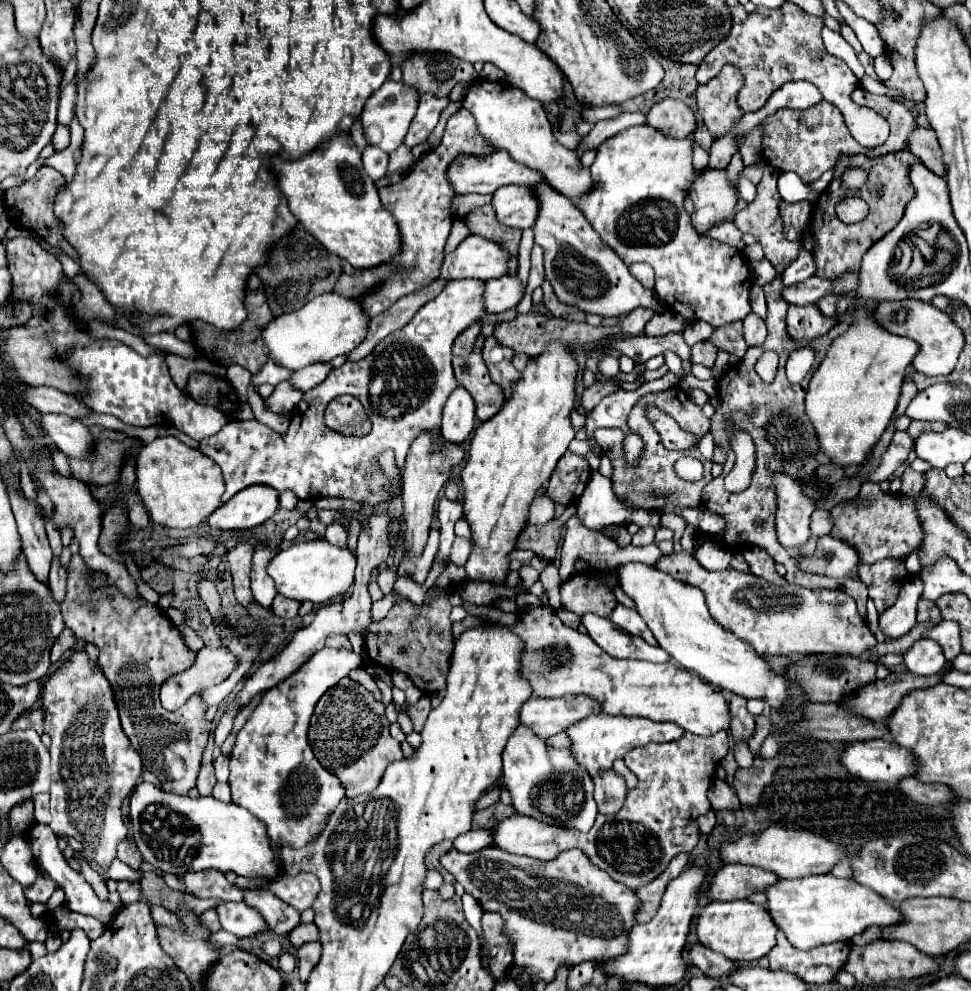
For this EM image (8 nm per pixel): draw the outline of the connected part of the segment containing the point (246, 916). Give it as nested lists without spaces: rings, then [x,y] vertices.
[[[221,903],[215,907],[215,911],[221,927],[237,937],[257,935],[267,929],[263,917],[255,909],[247,907],[245,903]]]

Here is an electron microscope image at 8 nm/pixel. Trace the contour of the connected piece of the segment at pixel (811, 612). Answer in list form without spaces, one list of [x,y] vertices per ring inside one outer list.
[[[689,551],[663,555],[655,567],[703,589],[713,619],[717,619],[721,627],[727,627],[727,631],[733,631],[741,641],[747,641],[759,655],[789,657],[795,653],[837,653],[867,657],[869,649],[877,645],[875,635],[857,613],[855,601],[843,591],[805,589],[797,585],[779,587],[753,573],[741,573],[735,569],[707,571]]]

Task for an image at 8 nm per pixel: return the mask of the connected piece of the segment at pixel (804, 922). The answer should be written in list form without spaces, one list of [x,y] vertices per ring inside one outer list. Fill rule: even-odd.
[[[831,873],[809,875],[801,879],[779,879],[765,887],[767,911],[773,923],[785,933],[789,943],[797,949],[813,949],[835,941],[849,941],[863,929],[877,925],[895,925],[901,921],[901,913],[895,905],[879,897],[869,887],[855,883],[853,879],[839,879]]]

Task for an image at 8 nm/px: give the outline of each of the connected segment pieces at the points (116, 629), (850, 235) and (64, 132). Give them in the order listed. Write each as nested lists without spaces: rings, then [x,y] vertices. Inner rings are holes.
[[[79,553],[71,555],[67,565],[67,595],[61,603],[61,613],[65,625],[75,633],[75,637],[101,649],[99,667],[111,683],[123,731],[141,755],[145,769],[155,771],[165,791],[187,795],[187,791],[195,787],[201,753],[207,745],[211,725],[205,721],[205,705],[197,695],[193,695],[183,709],[175,713],[165,711],[159,703],[161,683],[177,671],[189,667],[195,659],[195,653],[181,641],[179,629],[167,619],[167,613],[161,607],[145,601],[143,597],[129,599],[107,579],[103,585],[93,589],[93,571],[85,567]],[[165,747],[171,747],[187,763],[187,775],[179,781],[169,779],[165,773]]]
[[[897,151],[897,153],[889,153],[889,155],[881,155],[877,159],[869,159],[865,155],[841,155],[841,159],[837,161],[837,165],[833,167],[835,179],[831,181],[831,185],[819,195],[819,203],[813,207],[811,211],[811,229],[813,229],[813,239],[817,243],[817,247],[813,249],[813,257],[819,265],[819,277],[823,279],[833,279],[843,275],[845,271],[859,271],[861,267],[861,259],[865,255],[865,251],[879,241],[887,231],[891,231],[899,219],[903,217],[903,209],[907,205],[907,201],[913,197],[913,187],[909,183],[909,167],[913,167],[913,163],[919,163],[919,159],[915,159],[909,151]],[[845,167],[863,167],[869,173],[869,181],[865,185],[865,189],[857,191],[846,189],[839,185],[839,177],[841,171]],[[847,193],[858,194],[862,199],[867,201],[869,205],[869,215],[863,221],[857,223],[849,223],[845,225],[839,217],[835,208],[837,203],[843,201],[843,197]]]
[[[59,125],[55,135],[53,135],[53,145],[55,145],[55,151],[61,151],[69,145],[69,135],[71,135],[71,129],[67,125]]]

